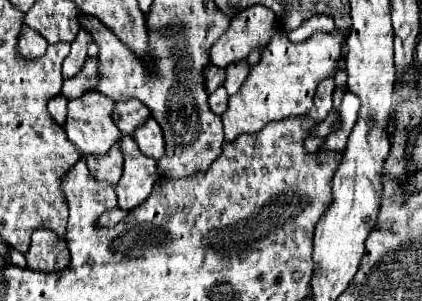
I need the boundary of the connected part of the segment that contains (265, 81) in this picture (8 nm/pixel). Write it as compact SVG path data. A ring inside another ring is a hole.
M277 32L271 42L263 48L261 60L251 68L245 84L233 96L229 96L229 106L221 116L225 128L225 140L235 142L241 134L257 134L265 124L286 119L290 116L305 115L313 108L313 94L317 82L337 72L337 62L341 58L343 34L313 34L303 42L293 44L285 32Z

